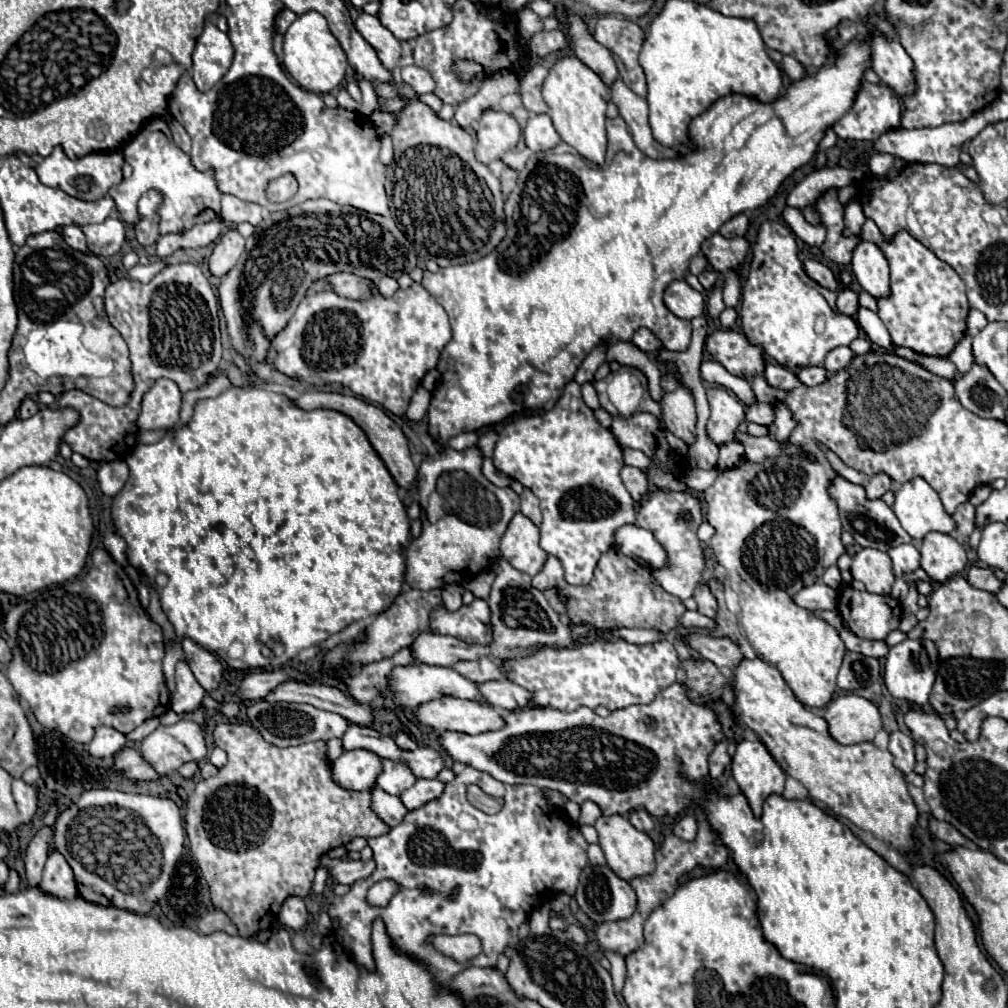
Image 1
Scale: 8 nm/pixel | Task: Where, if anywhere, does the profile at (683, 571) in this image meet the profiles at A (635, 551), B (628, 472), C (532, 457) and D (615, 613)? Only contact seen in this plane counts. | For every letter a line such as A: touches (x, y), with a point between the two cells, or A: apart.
A: touches (656, 541)
B: touches (644, 494)
C: touches (636, 513)
D: touches (663, 587)

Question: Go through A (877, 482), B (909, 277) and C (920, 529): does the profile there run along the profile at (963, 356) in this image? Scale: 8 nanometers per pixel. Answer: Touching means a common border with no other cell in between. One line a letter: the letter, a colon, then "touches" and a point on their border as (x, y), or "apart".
A: apart
B: touches (956, 344)
C: apart

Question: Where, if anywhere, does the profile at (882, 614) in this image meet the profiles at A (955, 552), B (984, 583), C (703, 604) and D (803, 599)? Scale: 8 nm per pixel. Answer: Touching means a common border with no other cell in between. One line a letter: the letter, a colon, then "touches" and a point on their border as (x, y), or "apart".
A: apart
B: apart
C: apart
D: touches (837, 600)

